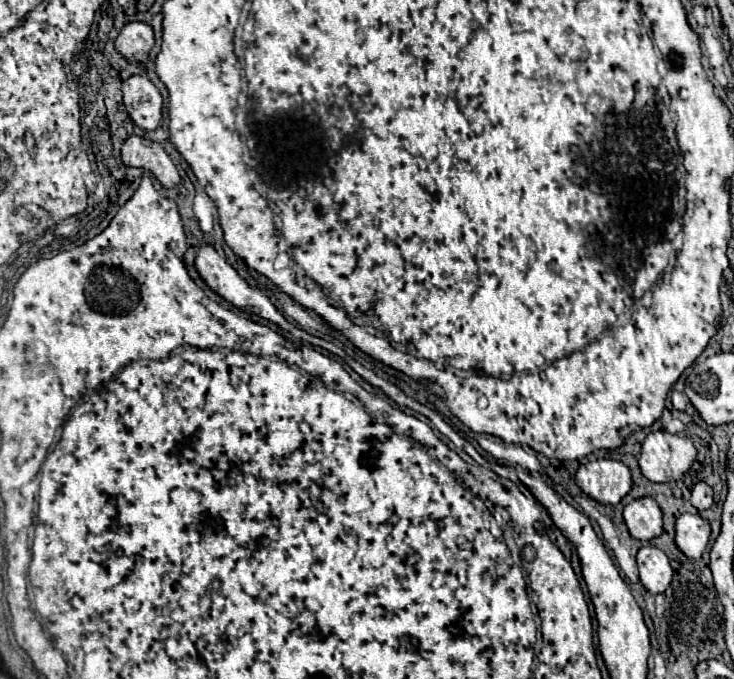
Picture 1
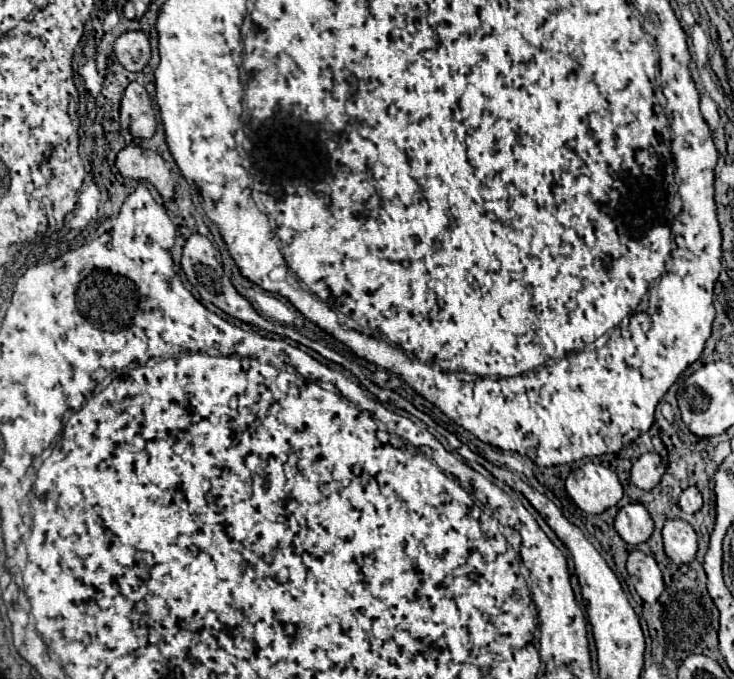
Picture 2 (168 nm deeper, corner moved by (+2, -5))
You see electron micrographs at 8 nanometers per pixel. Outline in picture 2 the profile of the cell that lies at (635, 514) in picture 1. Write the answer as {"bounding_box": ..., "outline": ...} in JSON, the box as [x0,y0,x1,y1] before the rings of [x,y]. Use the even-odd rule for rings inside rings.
{"bounding_box":[615,503,653,545],"outline":[[[629,503],[619,509],[615,517],[615,529],[629,545],[645,543],[653,533],[653,519],[641,503]]]}

